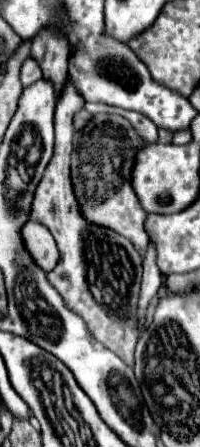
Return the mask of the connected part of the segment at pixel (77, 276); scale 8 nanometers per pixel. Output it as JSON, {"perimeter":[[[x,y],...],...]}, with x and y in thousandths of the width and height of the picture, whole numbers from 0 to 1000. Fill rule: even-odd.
{"perimeter":[[[335,170],[275,246],[275,340],[235,367],[235,380],[215,385],[195,421],[175,425],[145,492],[235,506],[285,541],[305,577],[275,604],[235,613],[235,626],[275,640],[275,649],[295,649],[325,685],[425,716],[455,747],[515,774],[605,796],[625,814],[665,819],[665,783],[695,756],[675,743],[675,689],[705,635],[705,573],[665,546],[575,523],[575,515],[435,497],[375,443],[375,425],[355,416],[355,336],[375,300],[365,260],[375,251],[415,246],[415,237],[415,215],[375,201],[355,174]]]}

